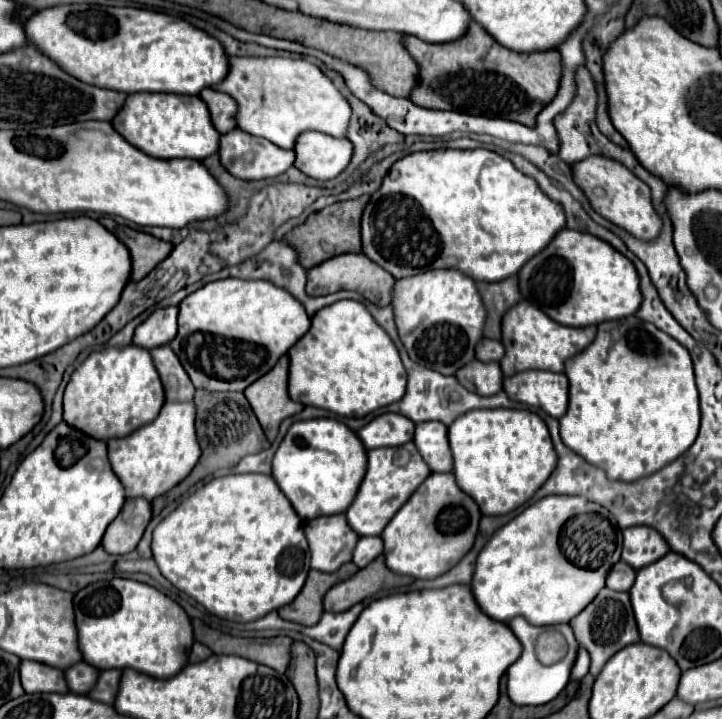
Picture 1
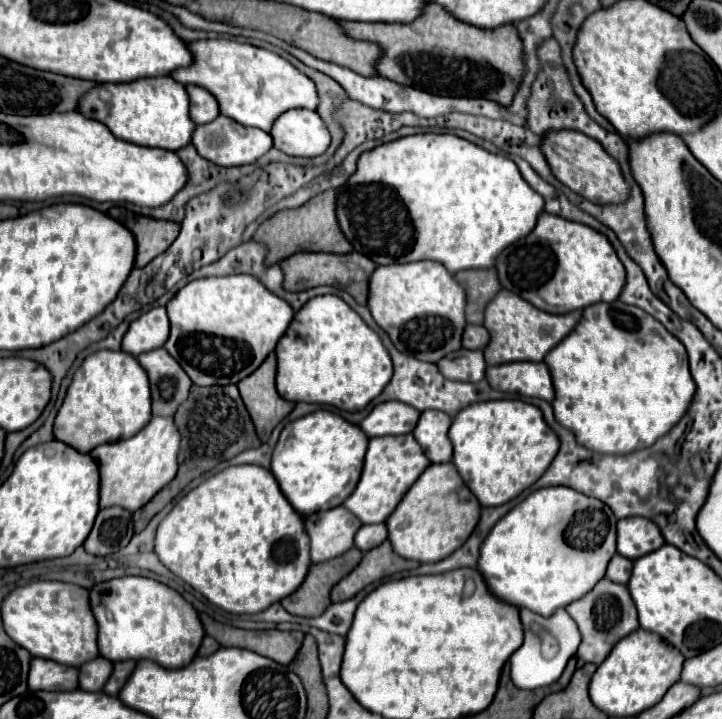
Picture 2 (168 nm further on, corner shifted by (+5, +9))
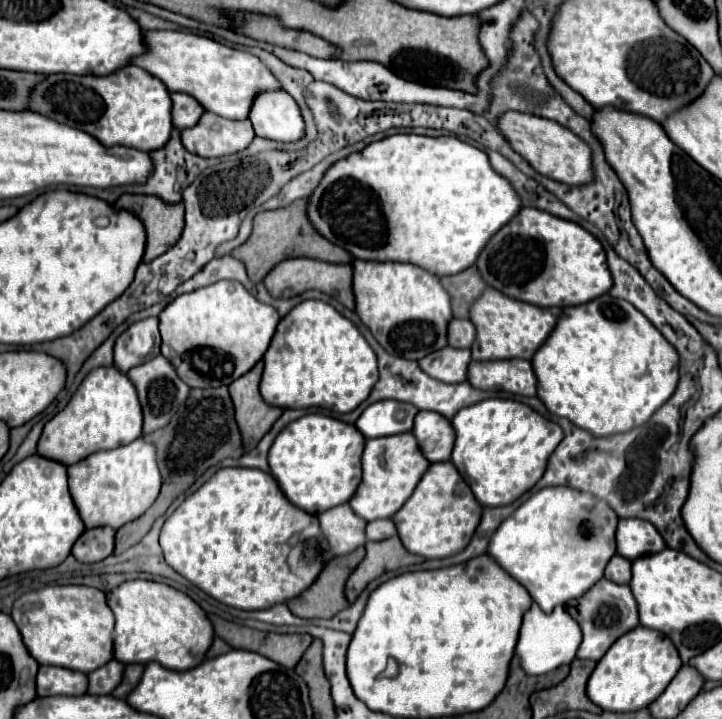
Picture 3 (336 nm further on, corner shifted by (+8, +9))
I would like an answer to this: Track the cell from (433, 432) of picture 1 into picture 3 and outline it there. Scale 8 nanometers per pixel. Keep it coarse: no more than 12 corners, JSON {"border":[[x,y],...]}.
{"border":[[419,412],[413,434],[429,462],[451,458],[455,432],[445,416]]}

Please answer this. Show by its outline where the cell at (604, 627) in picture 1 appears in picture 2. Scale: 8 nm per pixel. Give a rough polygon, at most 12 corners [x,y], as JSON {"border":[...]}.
{"border":[[602,578],[566,606],[578,658],[602,664],[638,630],[628,586]]}

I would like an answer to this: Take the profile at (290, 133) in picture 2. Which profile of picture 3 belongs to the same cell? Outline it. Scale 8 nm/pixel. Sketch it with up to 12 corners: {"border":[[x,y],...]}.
{"border":[[287,92],[257,96],[249,120],[267,140],[305,136],[301,110]]}

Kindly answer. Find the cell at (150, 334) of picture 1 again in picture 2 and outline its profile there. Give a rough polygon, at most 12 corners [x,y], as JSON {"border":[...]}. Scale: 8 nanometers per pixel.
{"border":[[162,306],[130,324],[122,350],[140,356],[162,348],[170,322]]}

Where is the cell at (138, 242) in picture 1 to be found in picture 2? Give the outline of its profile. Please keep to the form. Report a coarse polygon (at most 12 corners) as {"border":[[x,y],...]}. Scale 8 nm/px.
{"border":[[132,216],[136,268],[162,254],[180,232],[172,220]]}

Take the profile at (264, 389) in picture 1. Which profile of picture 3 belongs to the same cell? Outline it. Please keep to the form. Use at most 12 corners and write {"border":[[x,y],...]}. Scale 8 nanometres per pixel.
{"border":[[263,362],[229,386],[245,450],[253,450],[283,408],[259,392]]}

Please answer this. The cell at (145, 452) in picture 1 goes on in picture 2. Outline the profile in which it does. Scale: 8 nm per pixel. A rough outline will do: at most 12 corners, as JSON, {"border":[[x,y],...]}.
{"border":[[154,416],[90,452],[100,508],[136,512],[178,470],[180,434]]}

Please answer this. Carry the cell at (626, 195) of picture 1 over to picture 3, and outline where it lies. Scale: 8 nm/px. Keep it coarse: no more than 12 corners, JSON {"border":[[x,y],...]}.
{"border":[[507,112],[497,128],[539,174],[595,180],[593,152],[559,122]]}

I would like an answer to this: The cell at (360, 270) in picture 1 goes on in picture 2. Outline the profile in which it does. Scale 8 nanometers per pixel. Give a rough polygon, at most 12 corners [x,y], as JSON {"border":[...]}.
{"border":[[300,252],[280,262],[284,290],[334,286],[368,300],[364,254]]}

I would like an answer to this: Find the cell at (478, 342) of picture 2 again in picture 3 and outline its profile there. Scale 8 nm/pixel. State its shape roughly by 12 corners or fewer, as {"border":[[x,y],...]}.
{"border":[[453,318],[449,346],[471,348],[475,326],[471,320]]}

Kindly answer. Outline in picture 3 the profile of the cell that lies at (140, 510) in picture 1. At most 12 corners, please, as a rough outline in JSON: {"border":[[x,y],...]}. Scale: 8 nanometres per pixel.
{"border":[[85,530],[73,556],[93,564],[111,556],[117,530]]}

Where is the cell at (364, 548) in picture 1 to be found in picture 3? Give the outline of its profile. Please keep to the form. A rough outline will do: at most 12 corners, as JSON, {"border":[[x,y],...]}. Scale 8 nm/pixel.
{"border":[[373,520],[365,528],[367,540],[395,536],[391,520]]}

